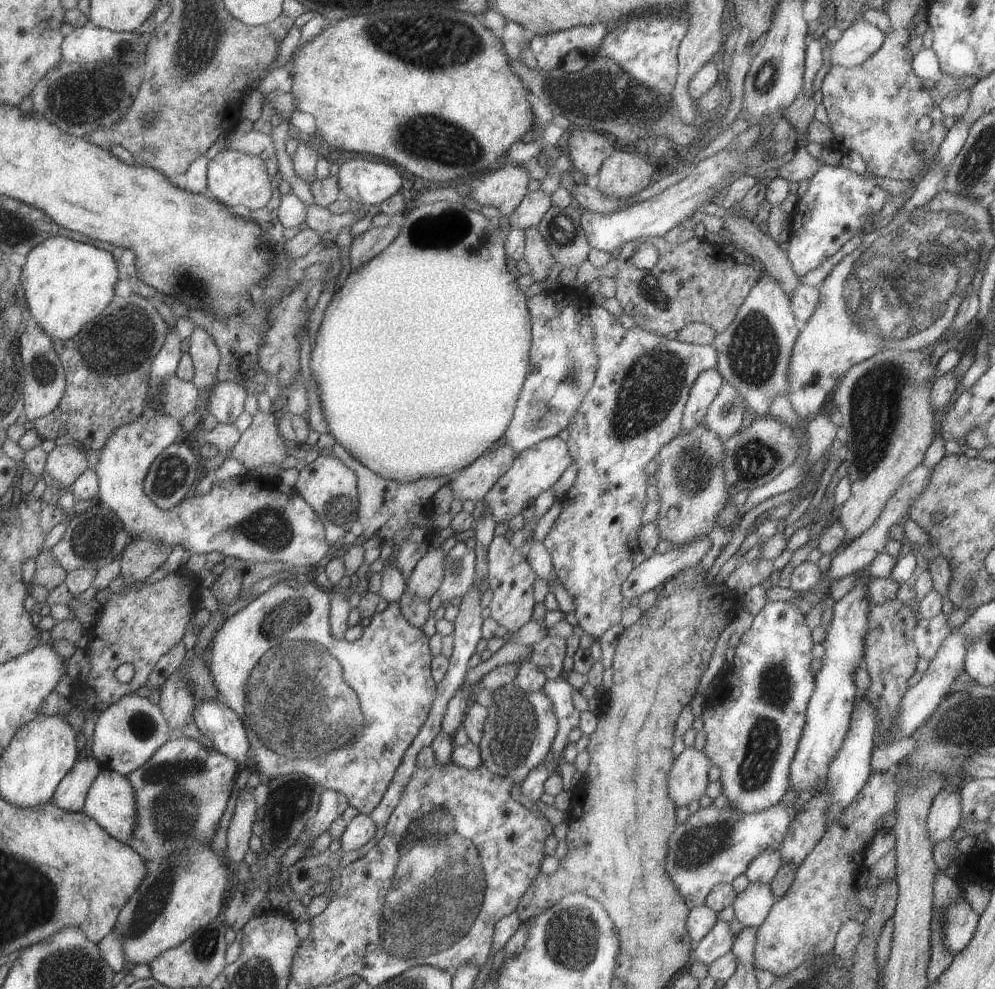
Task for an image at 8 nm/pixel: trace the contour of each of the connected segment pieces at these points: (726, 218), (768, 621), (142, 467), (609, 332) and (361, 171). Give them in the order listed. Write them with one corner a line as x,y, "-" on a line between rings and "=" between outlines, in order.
712,201
707,203
707,206
704,208
704,212
704,214
718,216
723,219
723,228
725,228
731,236
732,250
741,255
749,254
750,256
757,256
757,258
763,263
763,266
767,271
766,274
771,275
775,280
777,280
777,282
779,282
780,287
787,296
795,288
795,286
800,283
799,276
793,272
791,263
786,257
786,252
782,252
775,240
769,238
764,229
757,226
755,221
753,222
749,219
731,214
728,209
717,206
713,204
=
791,599
766,602
753,615
749,629
740,635
730,661
731,670
720,675
719,682
703,703
700,718
706,743
702,753
720,770
721,794
727,799
728,806
740,813
756,813
773,806
788,789
789,765
805,726
808,700
816,685
815,672
809,665
813,658
813,642
804,616
=
143,414
121,426
115,427
100,448
97,462
92,466
98,478
98,502
111,509
123,523
129,537
144,538
152,541
164,542
171,548
181,545
190,551
190,554
207,554
220,552
224,557
233,556
239,562
274,562
289,566
290,569
298,566
313,566
319,562
325,552
329,550
329,542
324,535
322,520
319,515
299,496
295,488
283,484
279,476
256,476
256,473
231,477
214,485
209,492
203,495
186,496
174,507
161,510
145,496
143,492
143,479
152,460
169,446
178,435
181,422
165,415
147,417
=
591,303
588,317
596,346
595,378
566,428
566,445
576,464
577,476
560,499
560,513
542,544
551,557
557,580
573,599
574,617
582,632
597,639
620,619
624,597
621,585
633,568
631,556
639,551
637,534
642,527
641,514
647,500
646,464
656,458
666,442
680,433
682,410
692,382
701,371
715,368
717,355
710,344
684,343
648,333
637,326
625,329
601,305
=
357,158
349,159
347,162
340,161
340,165
335,176
340,196
351,200
356,206
379,204
382,200
395,194
399,190
401,182
403,182
399,172
393,166
389,166
389,164
382,161
371,162
371,160

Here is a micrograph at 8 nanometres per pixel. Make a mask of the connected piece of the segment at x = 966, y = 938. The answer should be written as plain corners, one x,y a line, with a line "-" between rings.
961,892
960,898
952,903
943,914
944,943
951,952
958,953
970,943
976,931
978,918
979,915
971,909

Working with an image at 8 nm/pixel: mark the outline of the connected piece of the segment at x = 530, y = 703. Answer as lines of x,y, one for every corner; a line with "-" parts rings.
511,683
492,692
492,704
487,709
485,727
478,742
482,765
491,773
508,779
512,783
521,782
526,774
537,767
549,752
552,738
558,724
553,712
551,701
540,690
526,693
515,688

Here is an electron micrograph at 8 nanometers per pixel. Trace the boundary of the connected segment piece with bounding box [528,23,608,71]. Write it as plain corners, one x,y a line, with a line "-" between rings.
593,23
587,26
572,26
544,35
532,35
528,41
536,60
535,66
544,71
559,67
570,50
581,51
585,56
592,58
607,28
603,23

